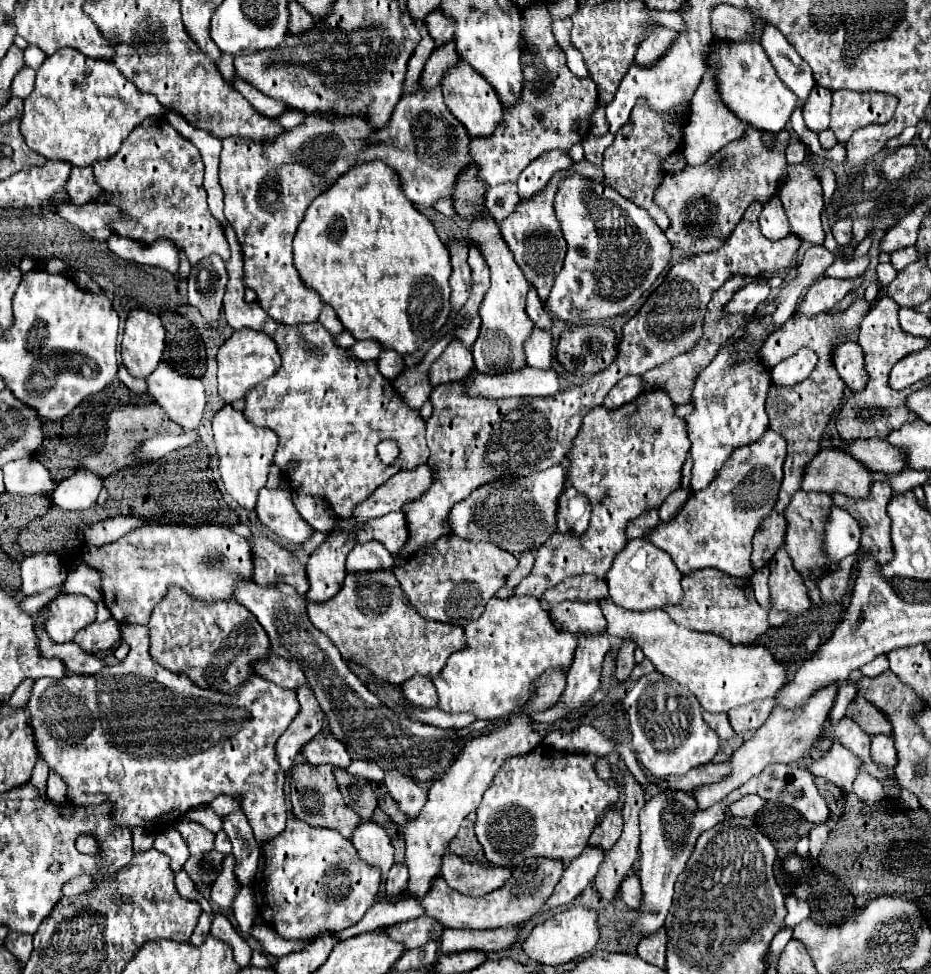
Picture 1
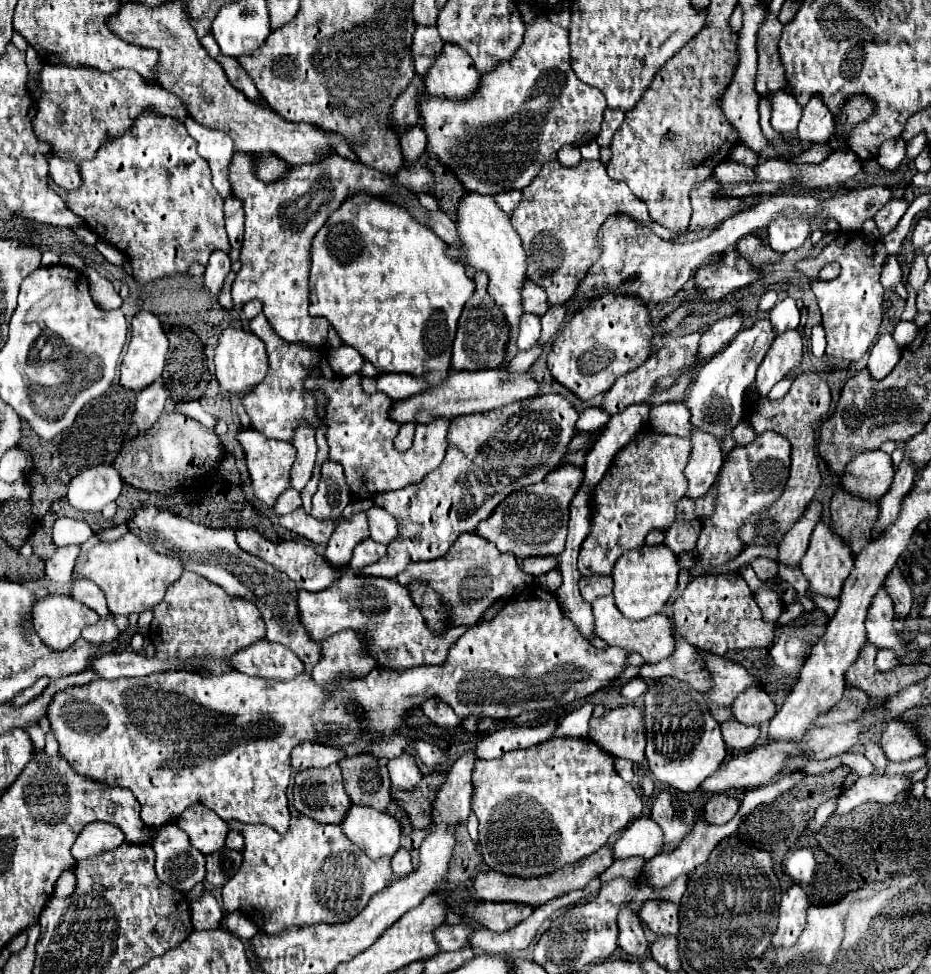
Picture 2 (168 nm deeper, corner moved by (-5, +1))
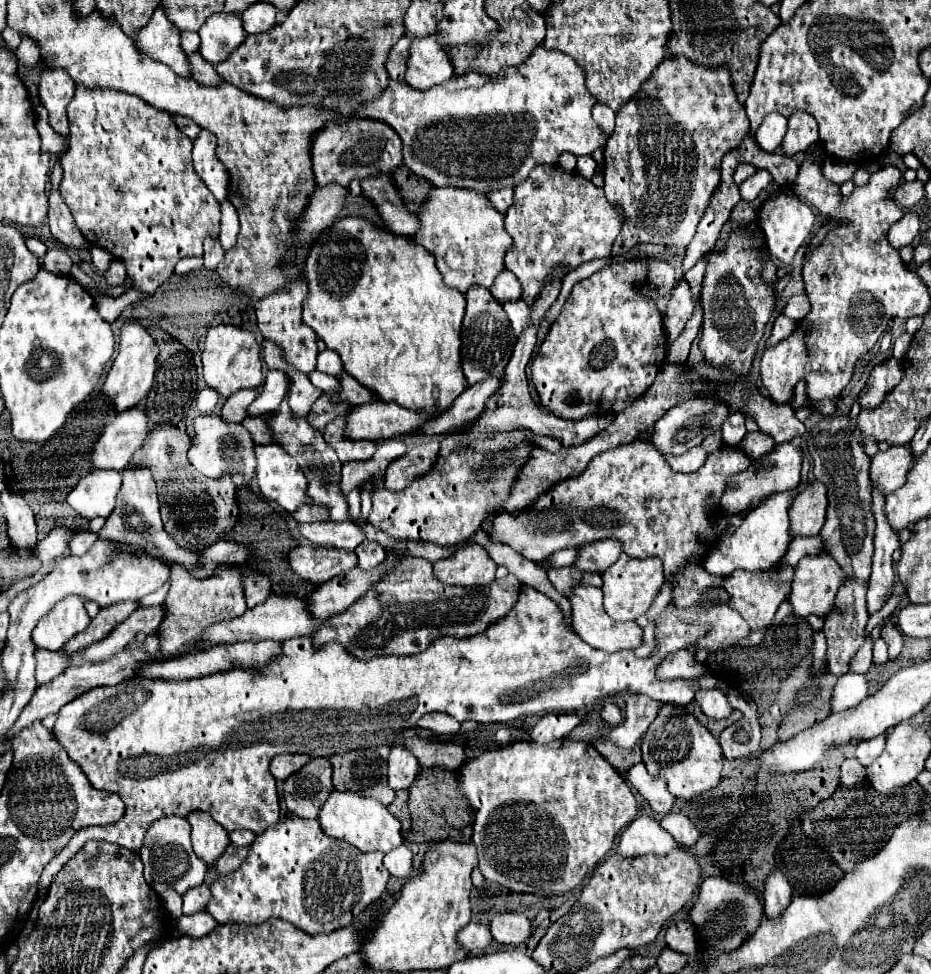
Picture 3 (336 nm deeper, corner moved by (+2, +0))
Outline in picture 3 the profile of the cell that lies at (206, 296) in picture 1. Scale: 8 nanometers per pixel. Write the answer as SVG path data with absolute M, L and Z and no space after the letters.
M206 238L204 240L204 268L206 270L216 270L216 266L222 262L224 250L216 238Z

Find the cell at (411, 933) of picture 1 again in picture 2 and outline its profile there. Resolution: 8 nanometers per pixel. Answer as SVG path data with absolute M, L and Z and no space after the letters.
M465 923L459 925L441 925L435 931L435 939L439 941L439 947L443 951L459 951L463 947L471 947L469 937L471 937L473 929Z

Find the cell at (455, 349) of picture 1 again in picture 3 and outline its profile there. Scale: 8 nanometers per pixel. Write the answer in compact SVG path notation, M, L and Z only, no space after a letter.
M342 374L340 376L340 382L342 382L340 400L350 402L352 406L358 406L358 404L366 404L366 402L376 400L376 394L372 390L368 390L366 386L362 386L356 378L352 378L348 374Z

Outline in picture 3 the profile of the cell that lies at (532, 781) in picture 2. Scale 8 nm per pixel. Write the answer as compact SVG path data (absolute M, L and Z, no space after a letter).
M568 738L566 740L554 740L550 744L514 742L514 744L508 744L504 748L488 750L488 752L482 752L480 756L476 756L476 758L466 760L462 764L458 776L460 776L462 794L470 802L470 806L474 808L472 842L478 850L480 872L488 882L500 884L508 892L534 892L534 894L544 894L544 896L560 896L560 894L576 888L596 868L596 864L604 858L604 854L610 852L610 848L614 846L616 836L622 832L622 828L626 828L636 818L636 812L638 812L638 804L636 804L634 794L630 792L630 786L624 782L620 772L614 766L610 766L598 754L598 750L590 742L574 742L574 740L568 740Z

